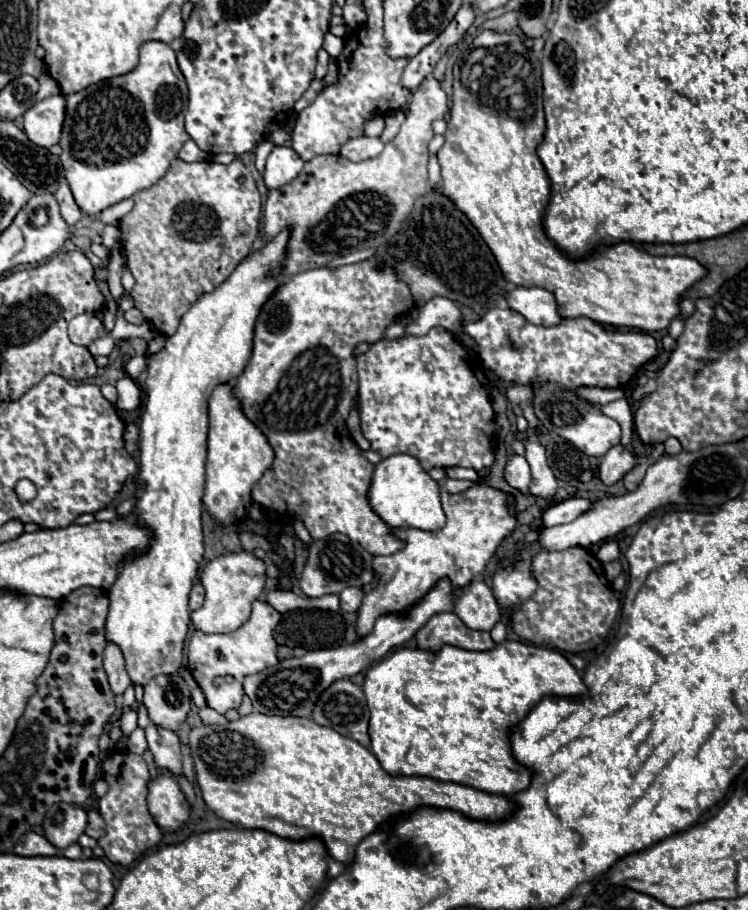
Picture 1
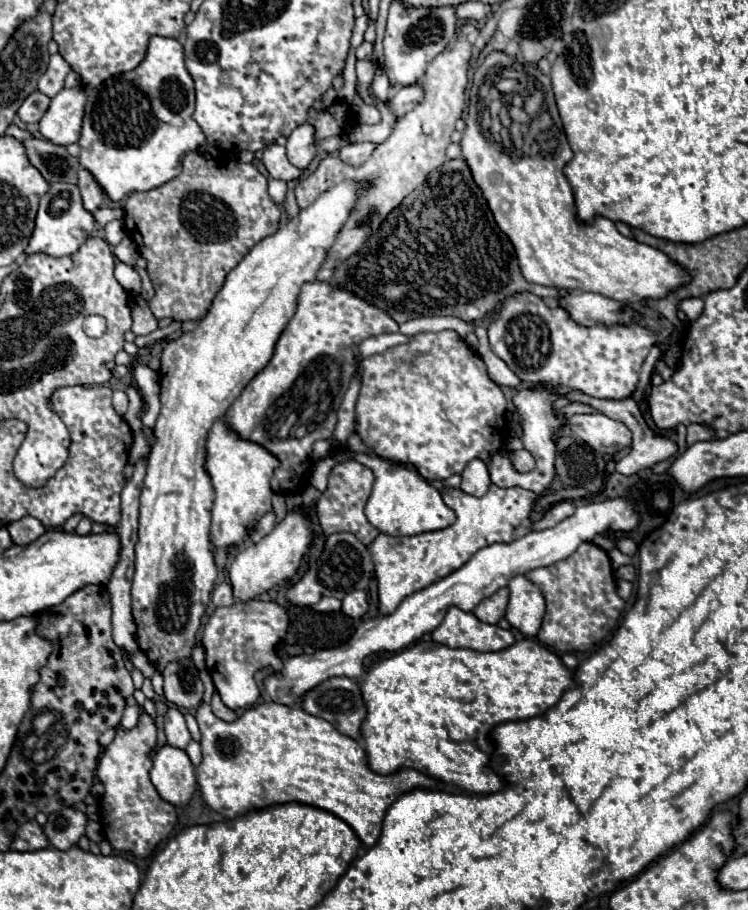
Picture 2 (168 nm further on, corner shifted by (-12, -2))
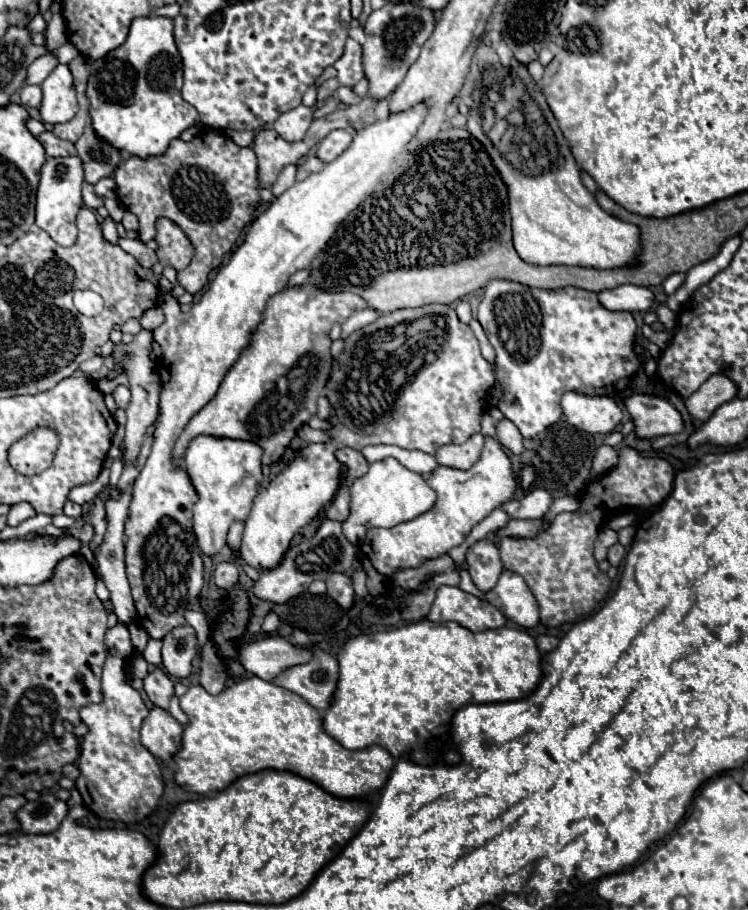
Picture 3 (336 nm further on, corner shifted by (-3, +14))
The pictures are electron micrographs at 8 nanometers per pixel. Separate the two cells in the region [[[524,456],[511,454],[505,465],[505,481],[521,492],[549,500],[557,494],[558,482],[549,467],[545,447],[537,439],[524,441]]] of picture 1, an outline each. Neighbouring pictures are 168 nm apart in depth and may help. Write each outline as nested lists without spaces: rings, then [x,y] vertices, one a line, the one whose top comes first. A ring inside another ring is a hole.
[[[526,439],[524,445],[524,458],[529,463],[532,477],[529,492],[537,498],[549,500],[557,494],[560,482],[549,467],[545,447],[537,439]]]
[[[511,454],[504,468],[504,478],[507,484],[509,484],[511,488],[521,492],[521,494],[530,494],[529,486],[532,477],[527,459],[525,459],[524,456]]]

